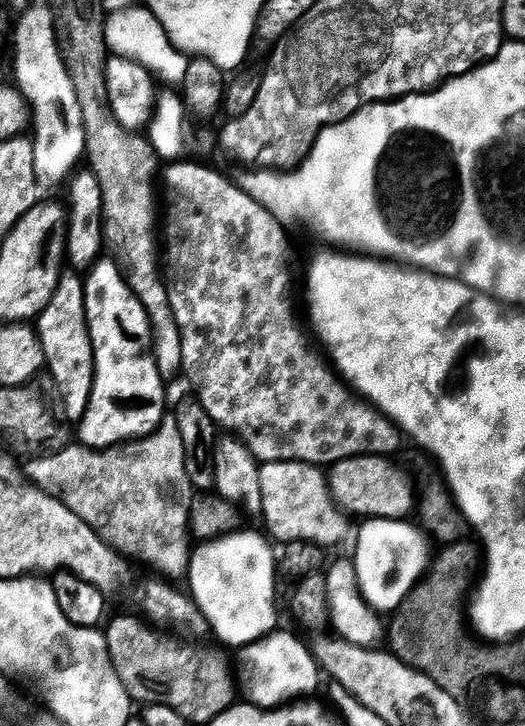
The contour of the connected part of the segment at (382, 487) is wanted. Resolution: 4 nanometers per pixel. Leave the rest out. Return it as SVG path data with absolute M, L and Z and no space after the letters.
M355 456L349 460L343 460L331 465L327 473L328 489L332 491L332 496L336 499L336 505L341 508L349 517L362 516L361 518L371 518L373 520L401 520L408 518L418 504L418 492L412 489L412 480L400 468L392 465L391 459L383 456Z

